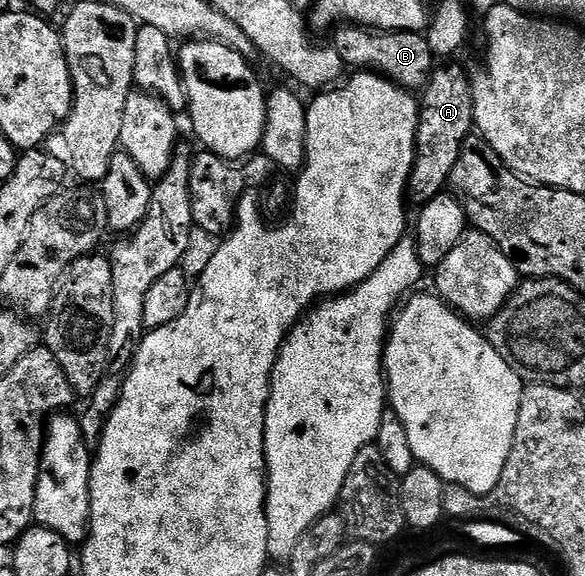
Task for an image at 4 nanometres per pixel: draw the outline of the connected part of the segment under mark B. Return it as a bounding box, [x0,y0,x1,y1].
[333,24,437,90]

